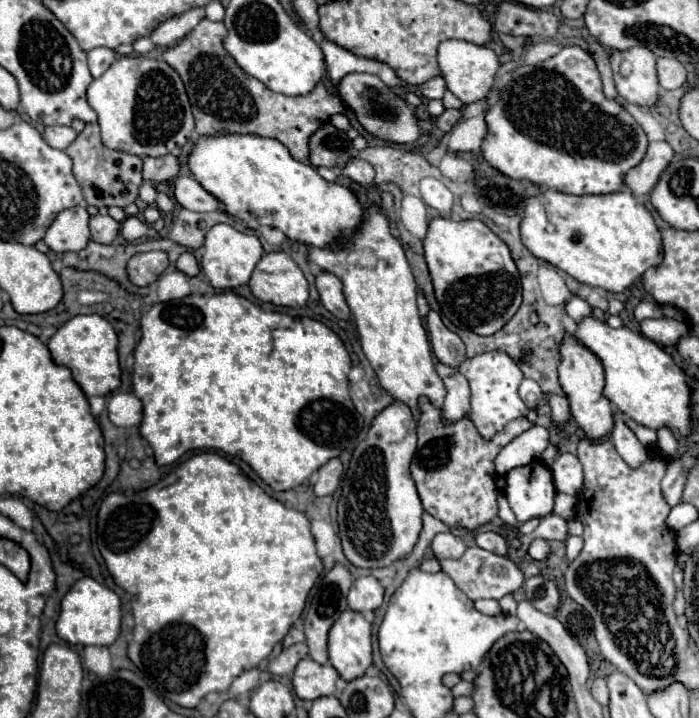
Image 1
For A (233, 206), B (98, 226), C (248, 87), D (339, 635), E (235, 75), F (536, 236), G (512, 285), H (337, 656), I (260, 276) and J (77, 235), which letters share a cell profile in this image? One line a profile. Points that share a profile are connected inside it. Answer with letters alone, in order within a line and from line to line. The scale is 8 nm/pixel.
A
B
C E
D H
F
G
I
J

